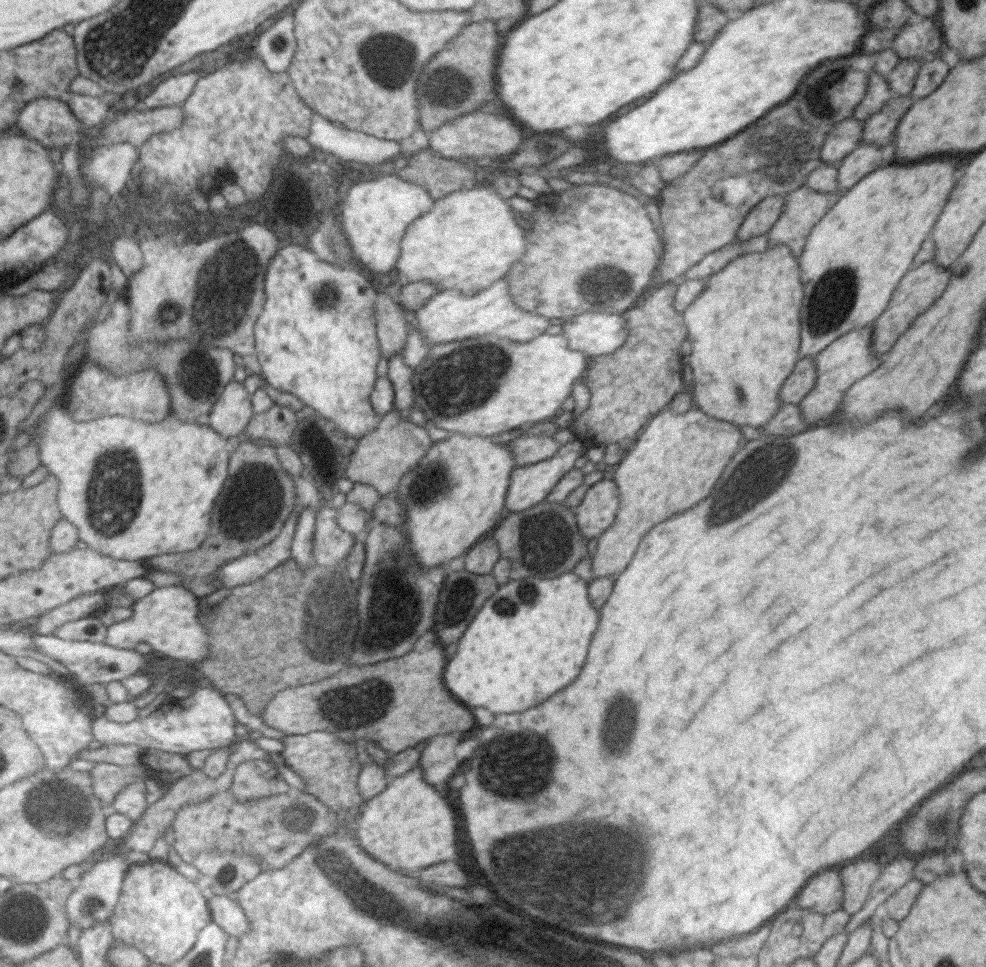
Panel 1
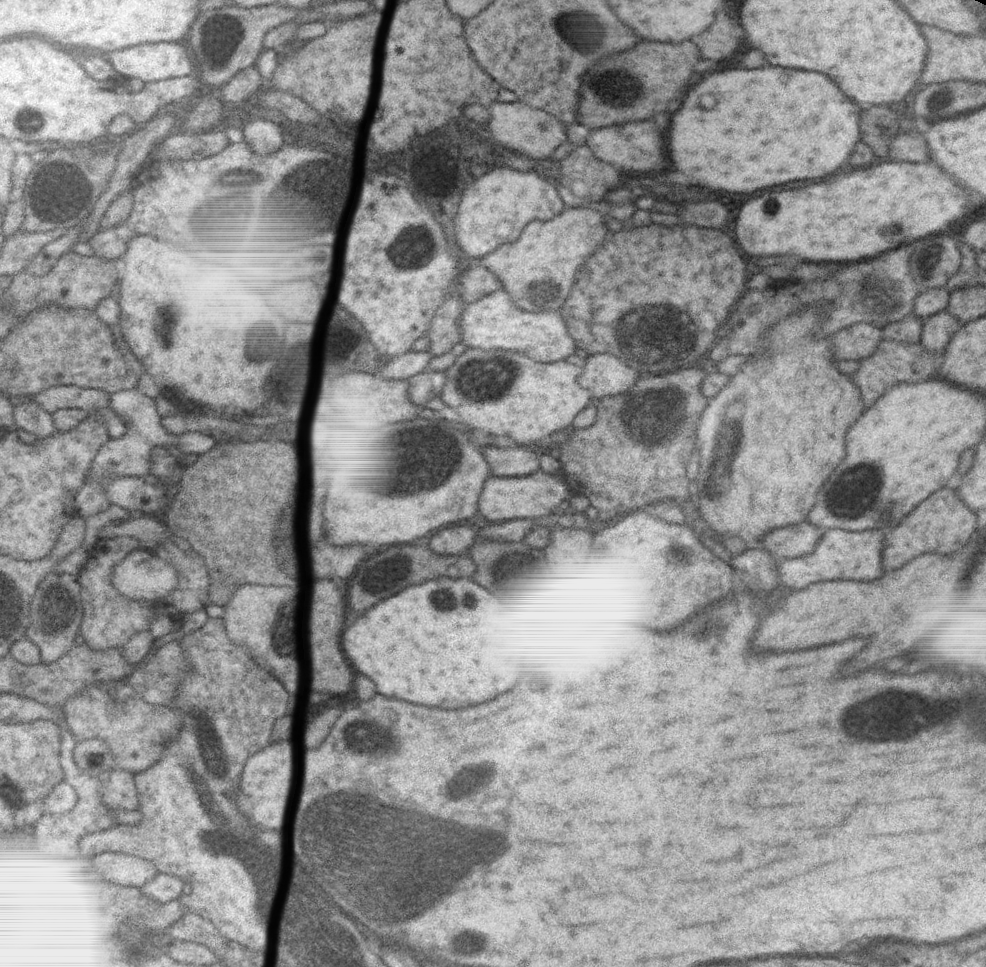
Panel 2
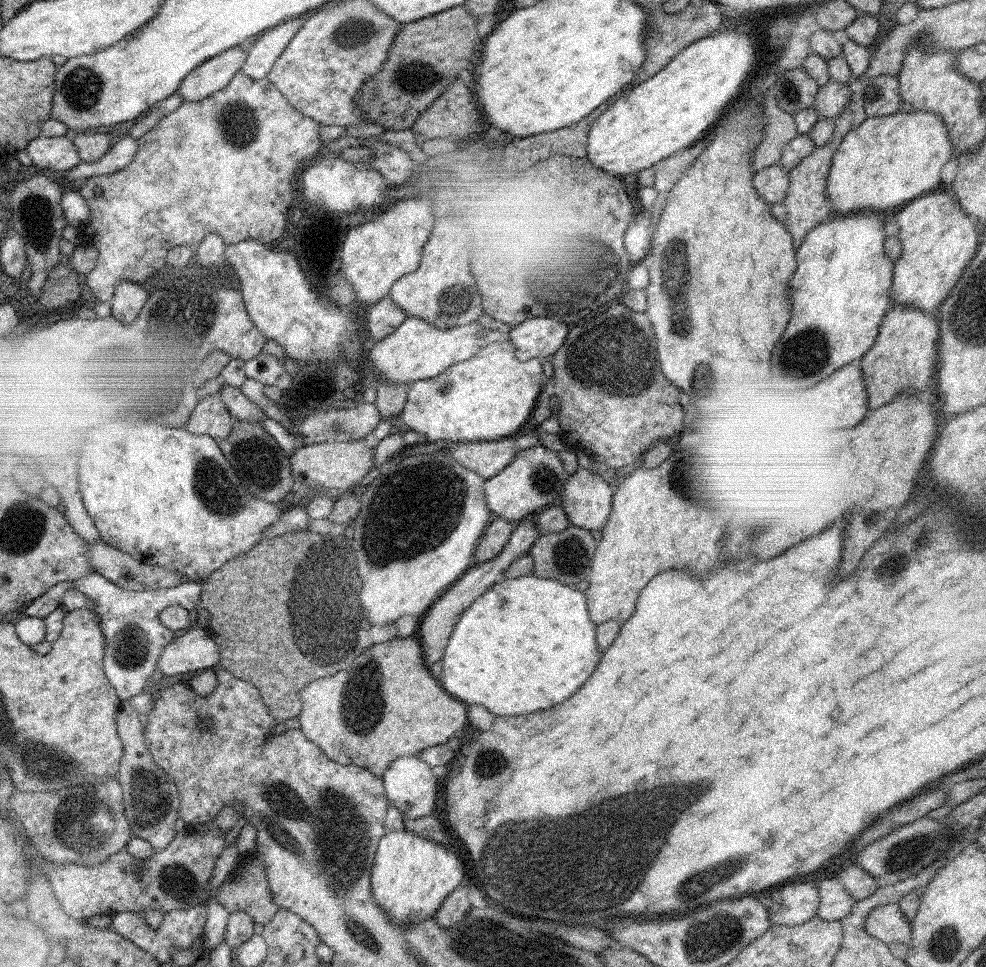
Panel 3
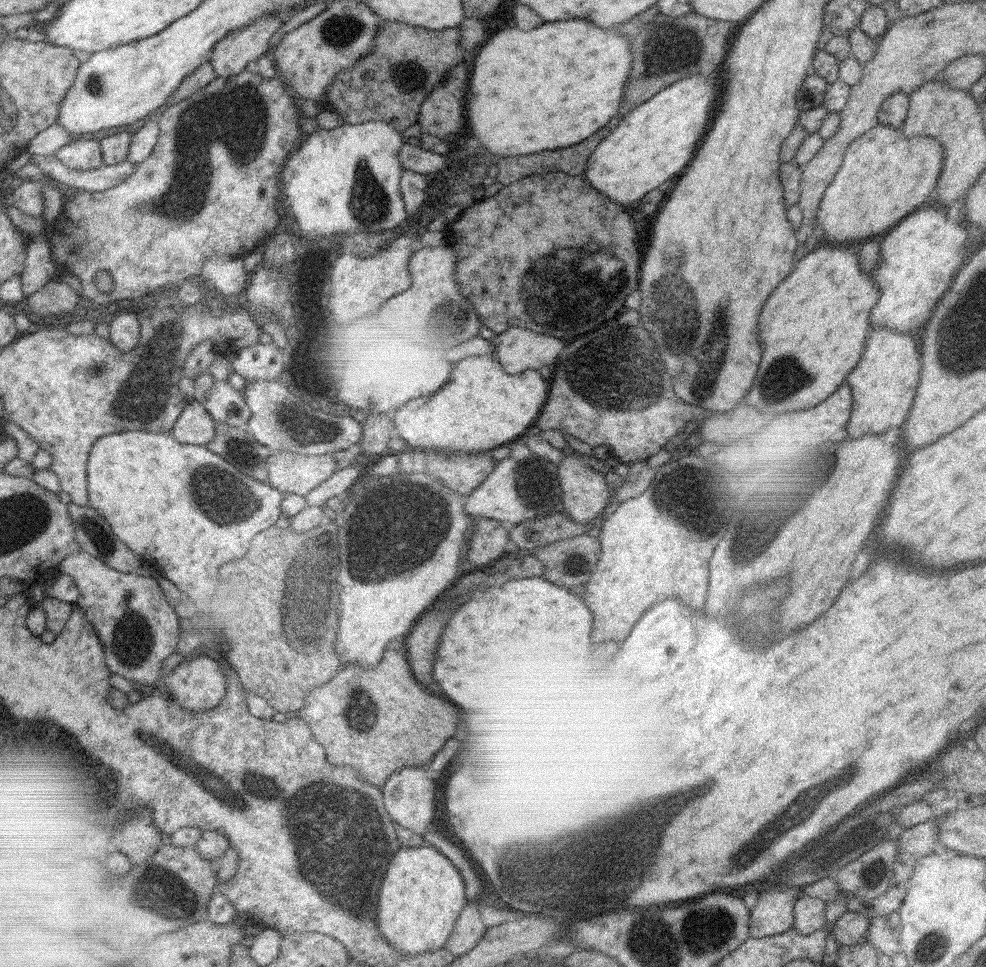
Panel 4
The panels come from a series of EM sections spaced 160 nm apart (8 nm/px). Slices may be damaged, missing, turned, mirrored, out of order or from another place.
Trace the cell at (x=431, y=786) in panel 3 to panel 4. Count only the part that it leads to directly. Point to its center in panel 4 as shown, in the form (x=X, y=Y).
(x=409, y=798)

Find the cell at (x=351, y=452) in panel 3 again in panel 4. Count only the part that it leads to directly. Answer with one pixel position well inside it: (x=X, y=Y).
(x=293, y=474)

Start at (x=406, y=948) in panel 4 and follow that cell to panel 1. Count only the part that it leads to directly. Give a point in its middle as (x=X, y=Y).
(x=406, y=827)

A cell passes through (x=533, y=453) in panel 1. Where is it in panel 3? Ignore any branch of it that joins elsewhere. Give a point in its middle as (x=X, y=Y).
(x=487, y=459)

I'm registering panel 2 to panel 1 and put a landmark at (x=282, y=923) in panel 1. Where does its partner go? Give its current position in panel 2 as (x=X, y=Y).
(x=145, y=817)

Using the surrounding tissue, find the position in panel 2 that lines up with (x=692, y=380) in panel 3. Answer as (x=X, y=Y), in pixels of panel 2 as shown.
(x=712, y=477)

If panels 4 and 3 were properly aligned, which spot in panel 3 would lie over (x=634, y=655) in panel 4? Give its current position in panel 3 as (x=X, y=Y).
(x=628, y=653)

